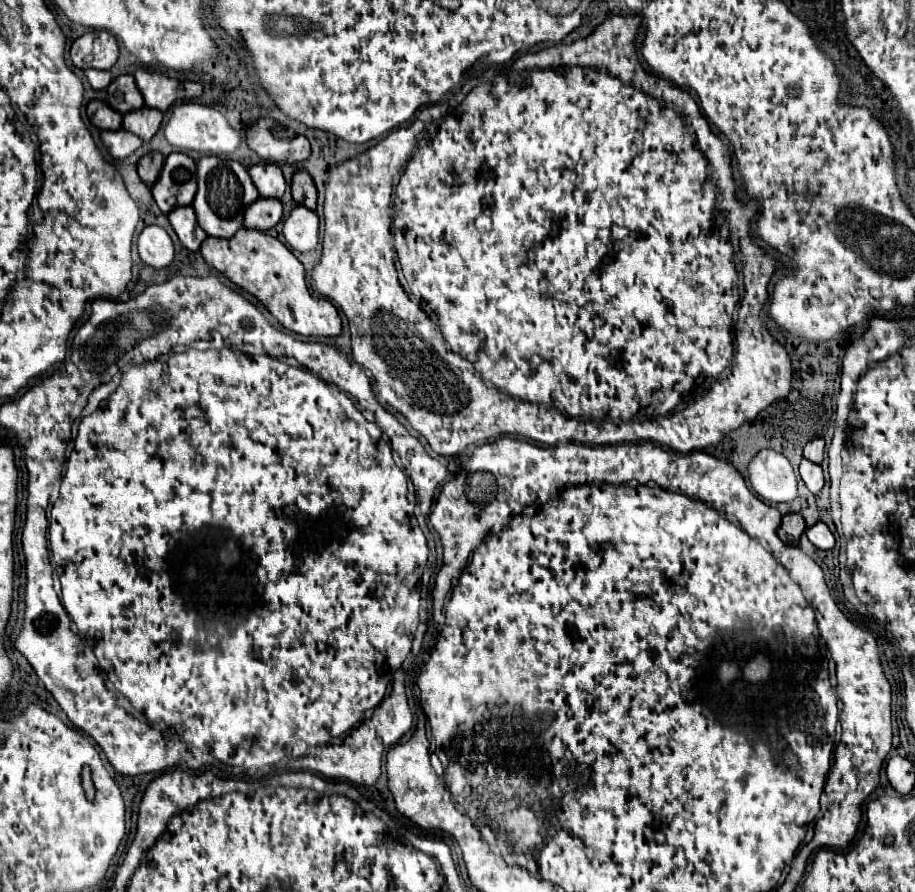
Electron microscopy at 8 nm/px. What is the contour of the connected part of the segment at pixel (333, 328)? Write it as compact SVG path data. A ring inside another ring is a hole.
M243 227L231 239L207 237L201 243L201 255L207 261L207 265L215 267L235 285L253 293L279 319L279 323L285 329L317 337L331 337L341 333L341 317L337 309L333 307L331 301L315 297L309 291L301 261L281 241L261 231Z

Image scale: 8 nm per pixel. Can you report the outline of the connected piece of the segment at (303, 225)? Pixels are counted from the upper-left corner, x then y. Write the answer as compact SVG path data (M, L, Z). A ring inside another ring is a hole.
M297 207L291 211L283 225L286 242L297 251L313 251L319 243L320 219L316 213Z

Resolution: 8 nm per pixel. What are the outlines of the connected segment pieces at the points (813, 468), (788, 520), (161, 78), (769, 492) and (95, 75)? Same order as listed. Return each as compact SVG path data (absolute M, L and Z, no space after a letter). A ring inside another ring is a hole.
M803 459L803 461L801 461L801 467L799 467L799 473L801 473L803 483L807 485L807 489L809 489L813 495L817 495L817 493L823 489L825 479L823 479L823 469L821 469L821 465L815 465L815 463Z
M791 513L791 515L785 515L783 521L781 521L781 527L779 527L779 539L783 539L783 543L789 543L789 539L795 539L799 541L799 537L805 533L805 521L801 515L797 513Z
M137 69L135 83L145 99L145 105L159 111L167 111L179 99L193 99L203 93L201 83L169 79L161 73L151 73L147 69Z
M773 449L759 451L749 463L749 481L767 503L791 503L797 497L797 477L791 463Z
M87 69L85 75L87 75L87 79L89 79L89 83L91 83L91 87L93 87L95 91L101 91L101 89L105 89L105 87L111 83L111 73L109 73L109 71Z

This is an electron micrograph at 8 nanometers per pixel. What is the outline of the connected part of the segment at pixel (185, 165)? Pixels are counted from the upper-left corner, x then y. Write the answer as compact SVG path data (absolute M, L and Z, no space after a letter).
M171 153L165 159L159 181L151 189L153 197L163 213L169 213L169 197L177 199L177 205L191 205L197 191L197 165L183 153Z

